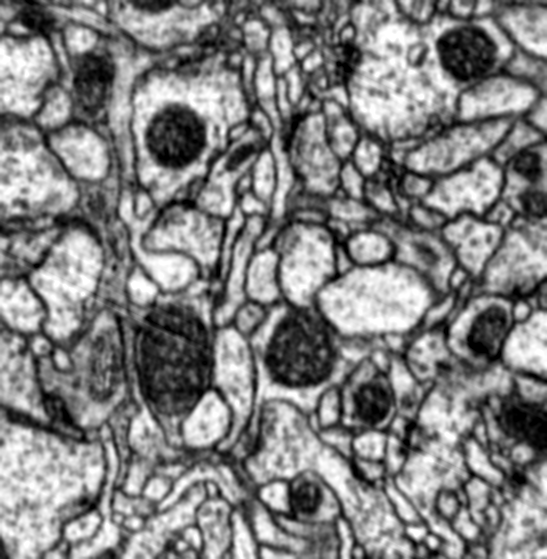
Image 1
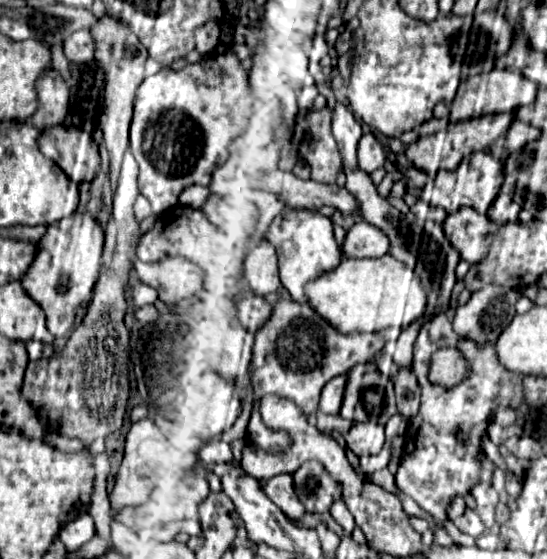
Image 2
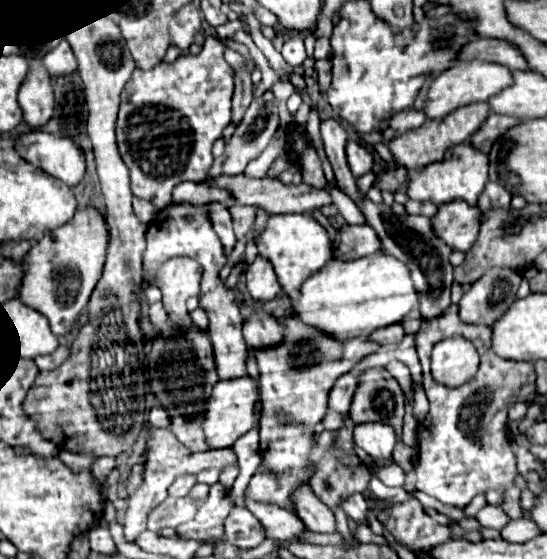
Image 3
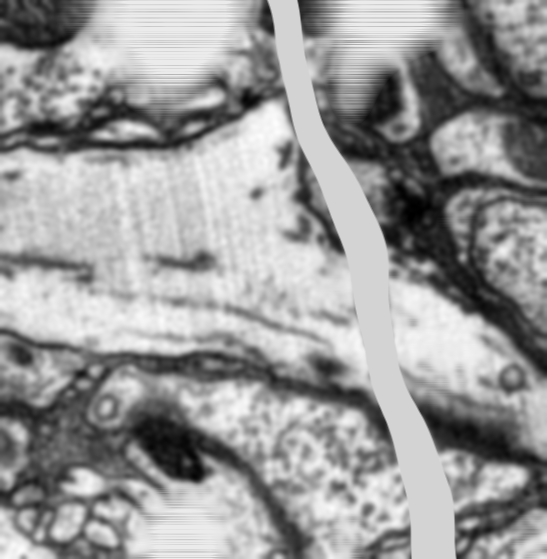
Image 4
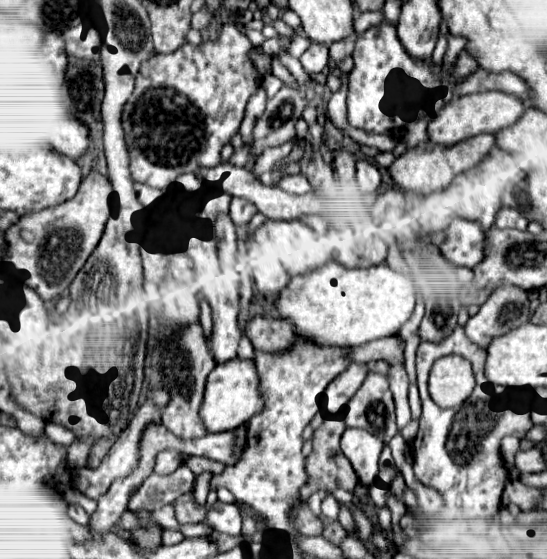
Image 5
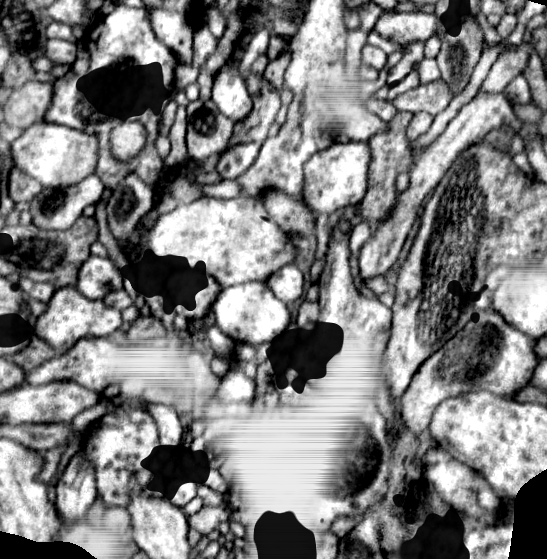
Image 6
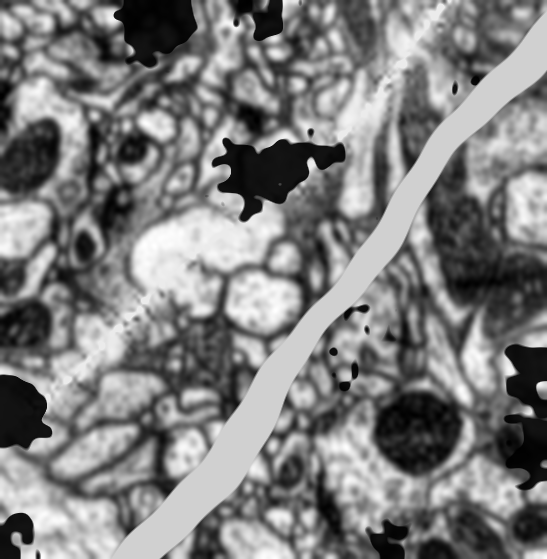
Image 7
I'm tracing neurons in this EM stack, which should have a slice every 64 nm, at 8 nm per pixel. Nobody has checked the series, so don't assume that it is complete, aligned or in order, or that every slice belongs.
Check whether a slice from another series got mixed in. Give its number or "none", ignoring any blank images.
4

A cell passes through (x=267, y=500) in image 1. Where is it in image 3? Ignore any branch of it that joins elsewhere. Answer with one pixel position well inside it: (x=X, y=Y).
(x=317, y=518)

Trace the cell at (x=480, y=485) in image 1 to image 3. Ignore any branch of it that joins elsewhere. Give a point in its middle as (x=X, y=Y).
(x=510, y=498)

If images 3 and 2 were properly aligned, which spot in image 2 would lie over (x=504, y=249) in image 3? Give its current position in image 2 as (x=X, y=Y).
(x=509, y=261)

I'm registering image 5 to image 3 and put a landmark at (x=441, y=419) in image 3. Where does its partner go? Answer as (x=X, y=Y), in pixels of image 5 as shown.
(x=430, y=436)

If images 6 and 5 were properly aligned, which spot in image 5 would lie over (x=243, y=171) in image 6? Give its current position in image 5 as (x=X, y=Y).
(x=333, y=376)

